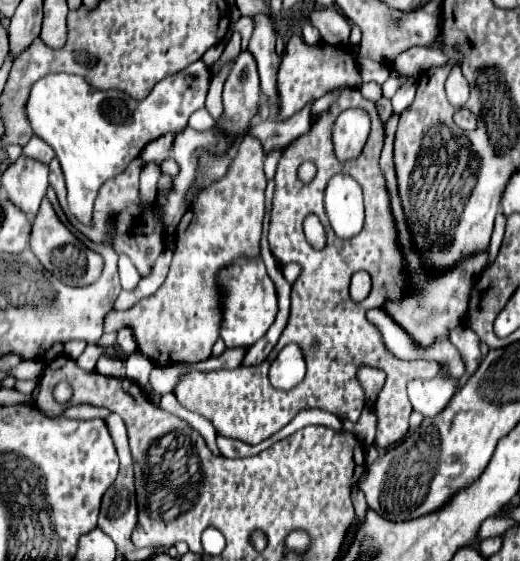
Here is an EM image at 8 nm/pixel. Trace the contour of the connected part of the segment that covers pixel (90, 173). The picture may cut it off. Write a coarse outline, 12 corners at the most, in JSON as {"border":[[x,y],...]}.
{"border":[[201,62],[143,100],[75,74],[33,84],[27,116],[69,210],[205,106]]}

